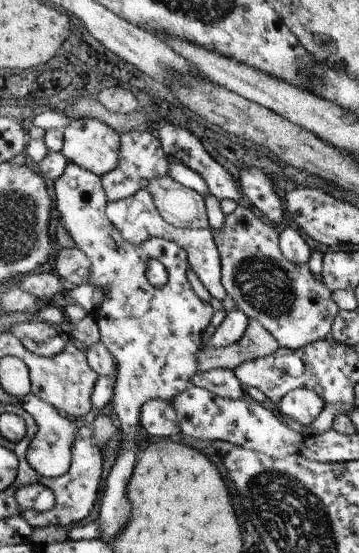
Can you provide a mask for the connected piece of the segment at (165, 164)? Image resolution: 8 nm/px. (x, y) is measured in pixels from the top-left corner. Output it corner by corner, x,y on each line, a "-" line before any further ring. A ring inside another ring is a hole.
152,127
131,130
120,135
119,166
101,177
108,202
125,200
138,190
145,190
149,180
169,174
169,162
161,148
161,142

